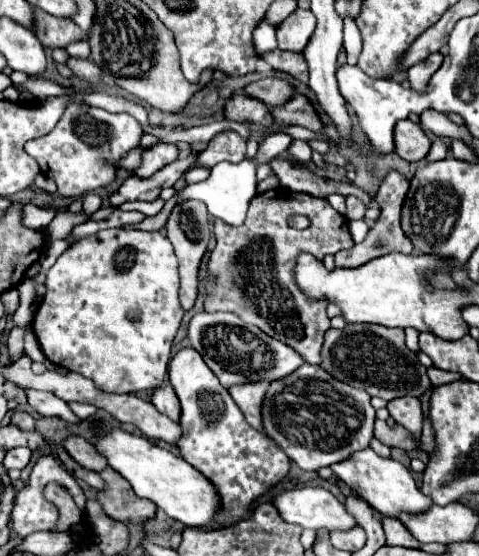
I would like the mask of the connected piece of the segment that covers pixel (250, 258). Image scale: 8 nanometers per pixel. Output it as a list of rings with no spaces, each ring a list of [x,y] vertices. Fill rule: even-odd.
[[[277,187],[253,197],[243,225],[233,227],[215,219],[213,233],[217,245],[207,263],[209,297],[205,301],[205,311],[231,311],[269,337],[293,347],[307,363],[319,365],[323,337],[331,327],[325,313],[327,305],[323,301],[315,303],[299,291],[293,267],[301,251],[309,251],[315,259],[323,261],[325,255],[351,249],[353,239],[347,219],[339,215],[327,199]],[[289,215],[305,215],[311,219],[311,225],[303,231],[291,229],[287,225]]]

